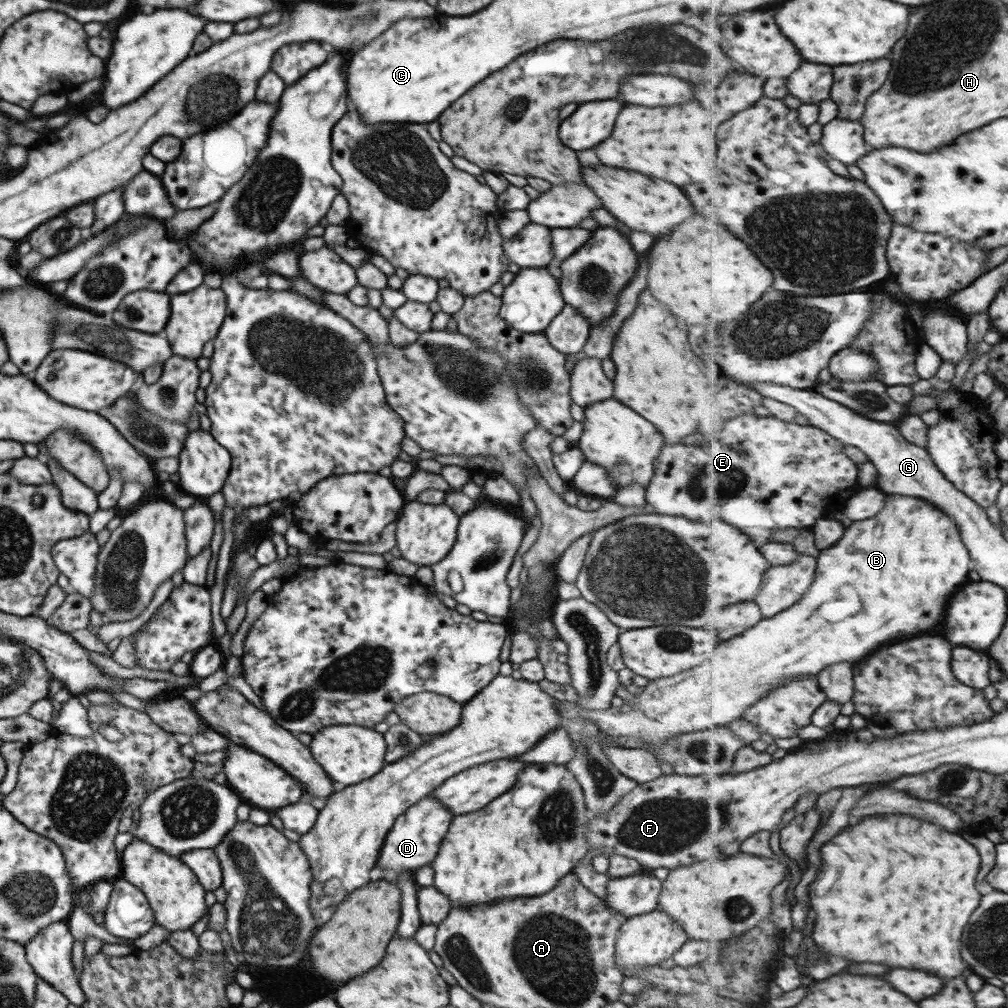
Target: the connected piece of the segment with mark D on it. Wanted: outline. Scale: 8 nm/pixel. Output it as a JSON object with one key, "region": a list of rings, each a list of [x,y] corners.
{"region":[[[426,795],[426,797],[420,799],[420,801],[408,808],[404,814],[395,820],[394,826],[392,826],[386,835],[382,850],[380,850],[378,860],[376,860],[376,866],[382,864],[382,866],[386,866],[386,868],[382,869],[392,870],[392,872],[398,872],[398,874],[400,874],[400,872],[408,872],[408,874],[410,874],[410,872],[415,872],[420,867],[431,864],[436,858],[436,853],[438,853],[438,849],[440,849],[440,843],[442,843],[442,839],[444,839],[444,835],[446,831],[448,831],[451,820],[454,817],[454,813],[444,807],[434,795]]]}

